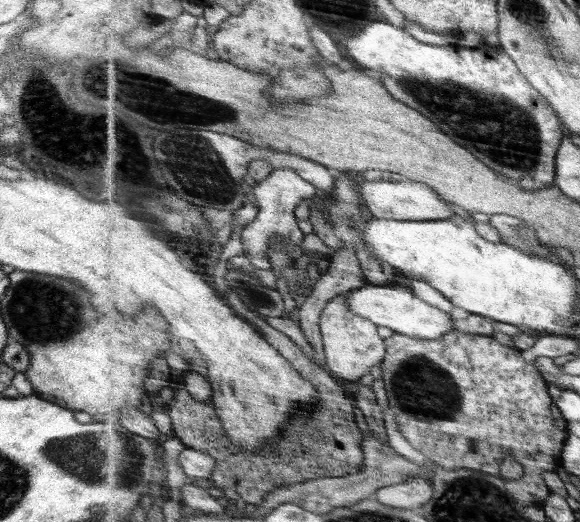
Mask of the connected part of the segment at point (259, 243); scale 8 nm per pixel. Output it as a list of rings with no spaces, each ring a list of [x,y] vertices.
[[[285,167],[276,170],[263,182],[259,182],[253,191],[252,198],[258,203],[259,213],[253,222],[244,227],[242,232],[245,255],[249,257],[256,268],[273,270],[268,251],[271,250],[276,239],[291,243],[292,247],[300,245],[305,240],[306,233],[300,229],[300,220],[296,217],[296,207],[302,203],[303,199],[316,195],[318,189],[310,186],[310,183],[298,175],[295,169]]]

